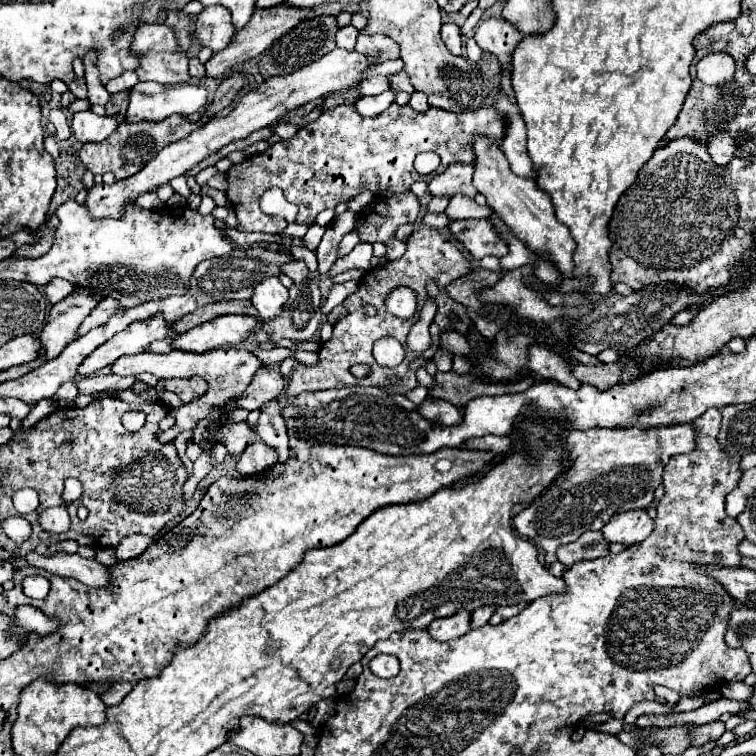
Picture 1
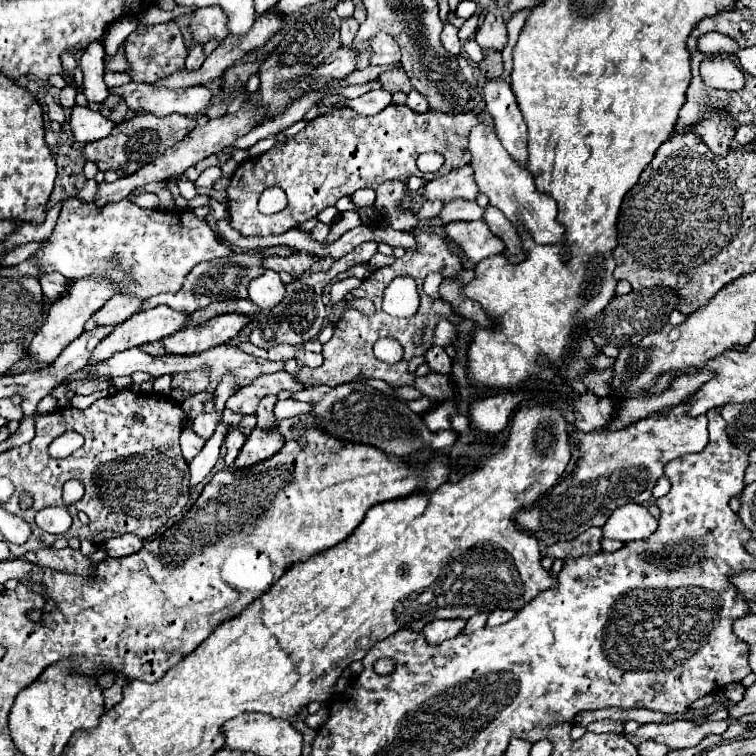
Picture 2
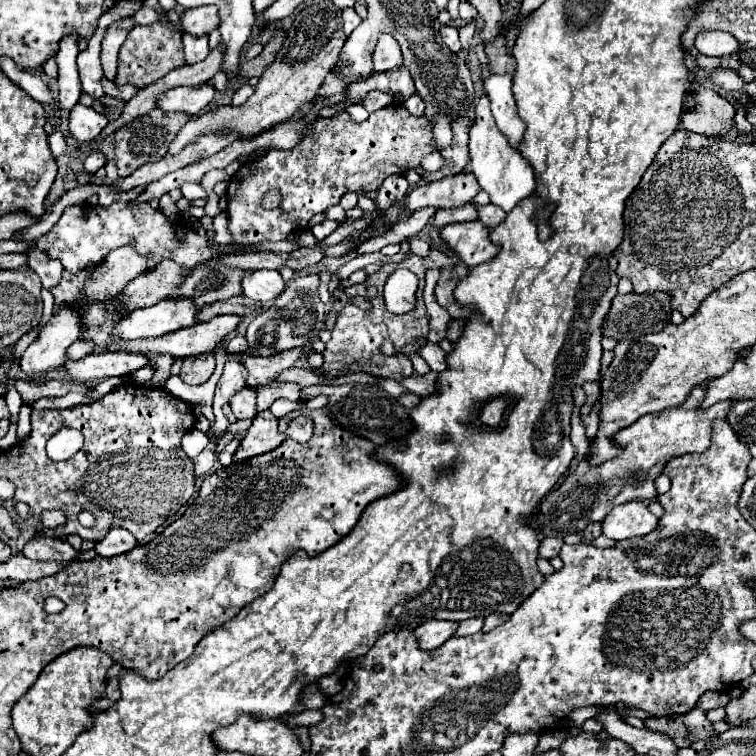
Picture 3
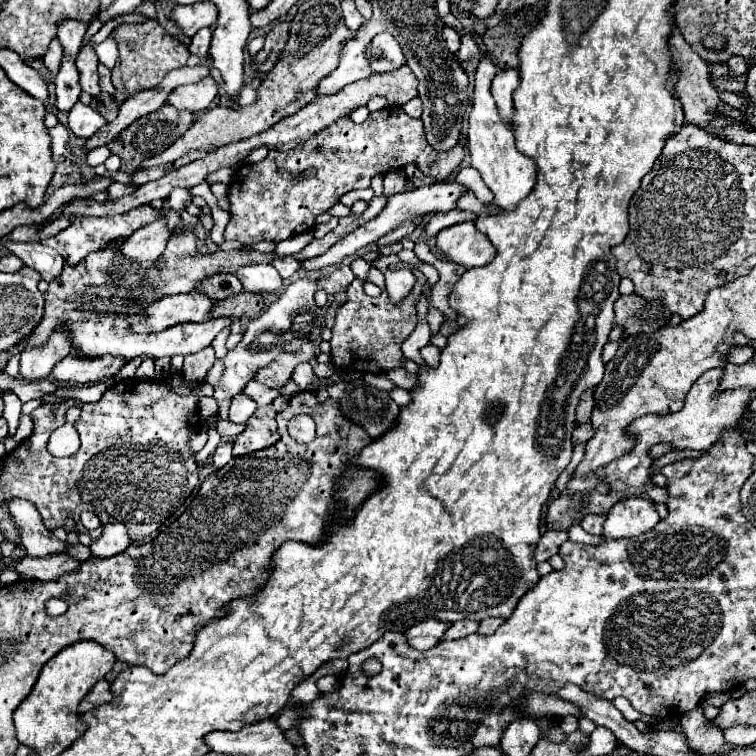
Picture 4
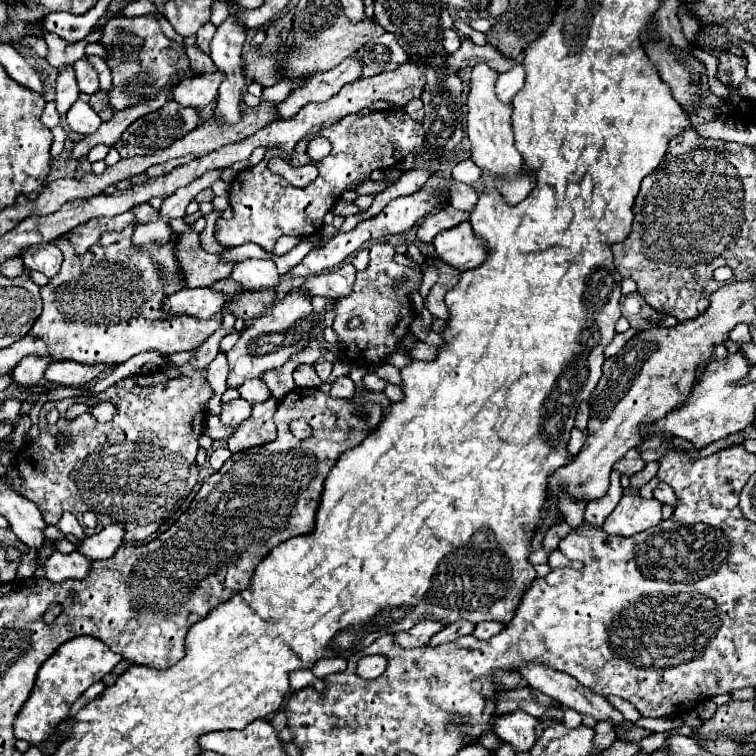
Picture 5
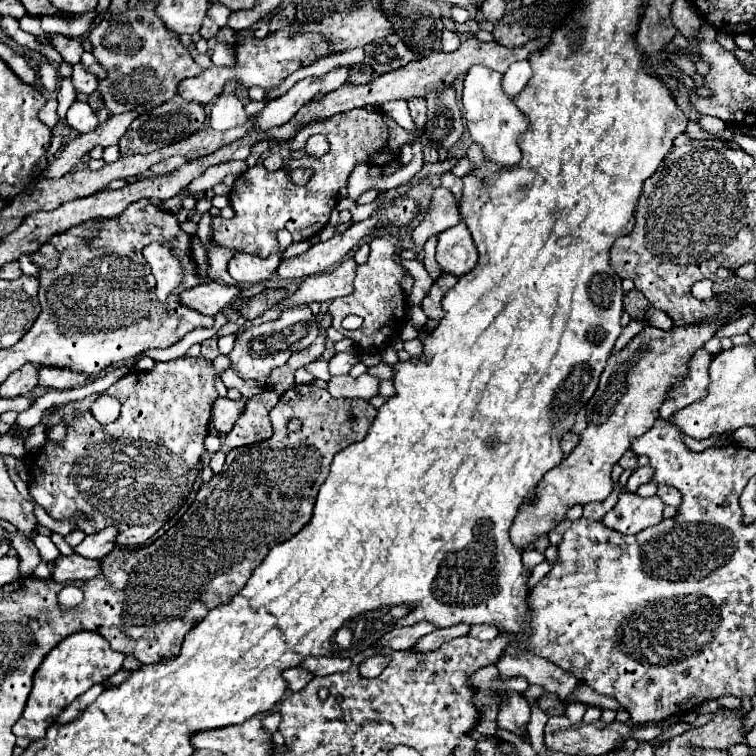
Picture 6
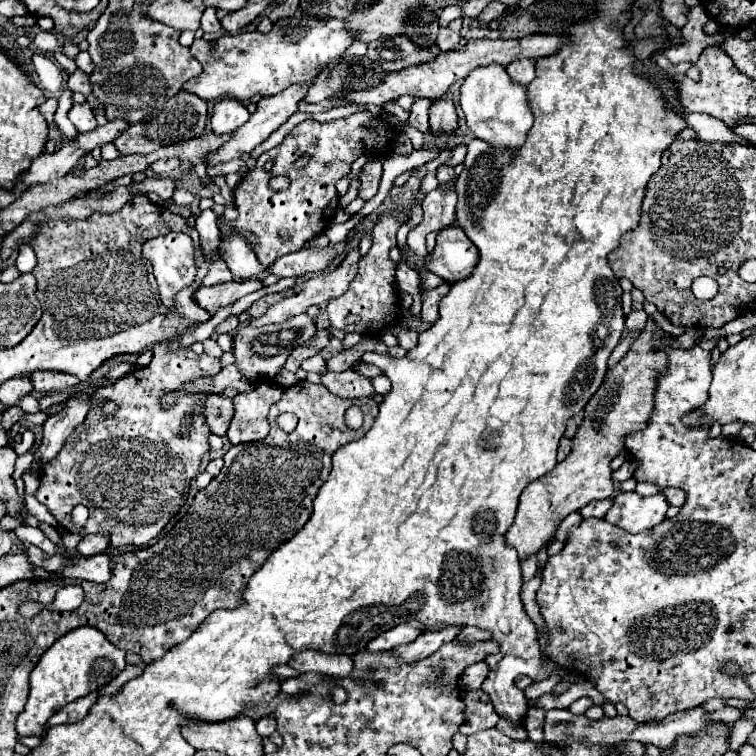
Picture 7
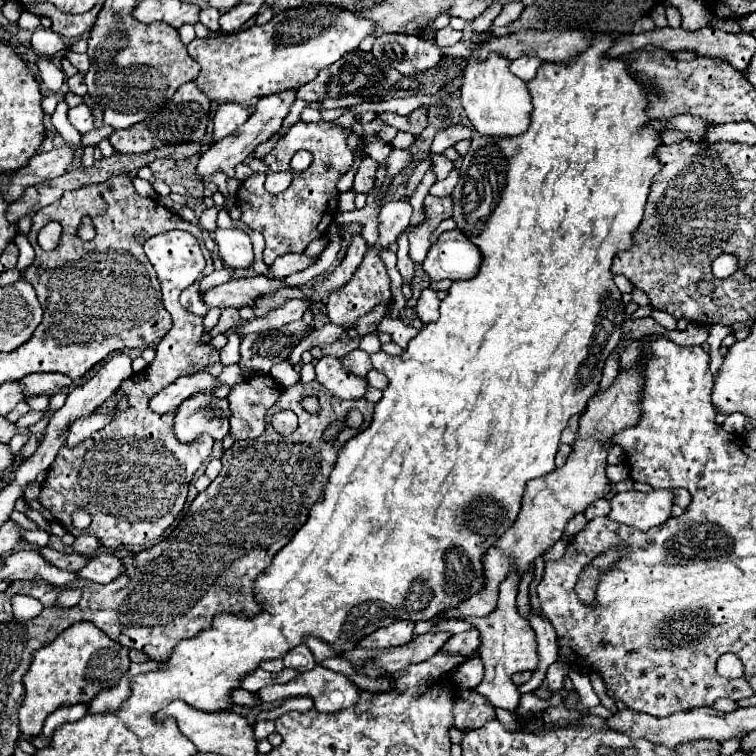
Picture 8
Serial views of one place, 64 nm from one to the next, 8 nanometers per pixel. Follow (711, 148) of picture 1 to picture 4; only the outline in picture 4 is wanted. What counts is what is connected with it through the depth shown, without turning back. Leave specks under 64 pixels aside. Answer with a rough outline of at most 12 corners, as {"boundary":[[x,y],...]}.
{"boundary":[[680,30],[670,38],[688,124],[710,126],[722,104],[708,66]]}

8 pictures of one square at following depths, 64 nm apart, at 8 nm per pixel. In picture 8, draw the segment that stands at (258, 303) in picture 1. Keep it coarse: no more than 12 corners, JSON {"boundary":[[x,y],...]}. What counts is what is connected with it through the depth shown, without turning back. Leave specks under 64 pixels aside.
{"boundary":[[242,230],[212,234],[220,258],[234,270],[254,264],[252,242]]}

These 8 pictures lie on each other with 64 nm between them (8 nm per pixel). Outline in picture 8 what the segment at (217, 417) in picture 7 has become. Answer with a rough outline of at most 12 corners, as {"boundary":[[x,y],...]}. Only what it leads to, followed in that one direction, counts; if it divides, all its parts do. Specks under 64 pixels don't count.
{"boundary":[[196,394],[178,406],[174,432],[184,444],[200,434],[222,440],[228,400]]}

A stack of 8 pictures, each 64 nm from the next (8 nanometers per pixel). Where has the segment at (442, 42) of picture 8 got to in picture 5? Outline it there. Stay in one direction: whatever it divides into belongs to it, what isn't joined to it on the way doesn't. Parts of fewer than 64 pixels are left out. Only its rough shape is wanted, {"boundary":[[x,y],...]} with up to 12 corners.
{"boundary":[[444,30],[444,48],[448,54],[460,48],[458,32]]}

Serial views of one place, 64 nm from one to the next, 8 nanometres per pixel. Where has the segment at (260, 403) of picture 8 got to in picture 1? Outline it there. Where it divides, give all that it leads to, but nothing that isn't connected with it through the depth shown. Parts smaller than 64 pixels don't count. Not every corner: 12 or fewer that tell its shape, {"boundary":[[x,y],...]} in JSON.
{"boundary":[[262,440],[246,448],[236,470],[258,476],[278,462]]}

